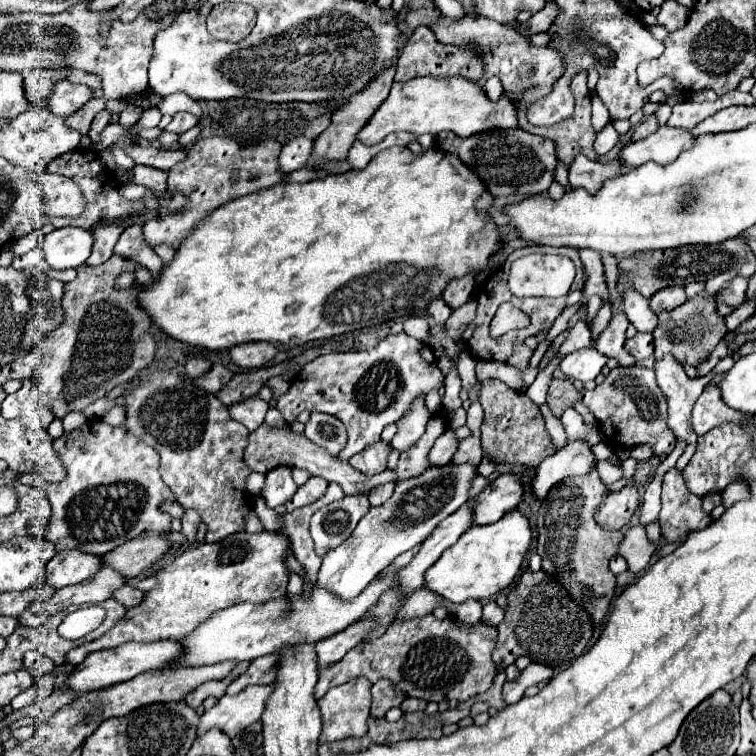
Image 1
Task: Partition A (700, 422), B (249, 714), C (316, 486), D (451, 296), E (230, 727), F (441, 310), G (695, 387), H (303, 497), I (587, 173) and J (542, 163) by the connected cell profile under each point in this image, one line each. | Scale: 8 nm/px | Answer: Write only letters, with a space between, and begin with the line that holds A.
A
B E
C H
D
F
G
I
J

